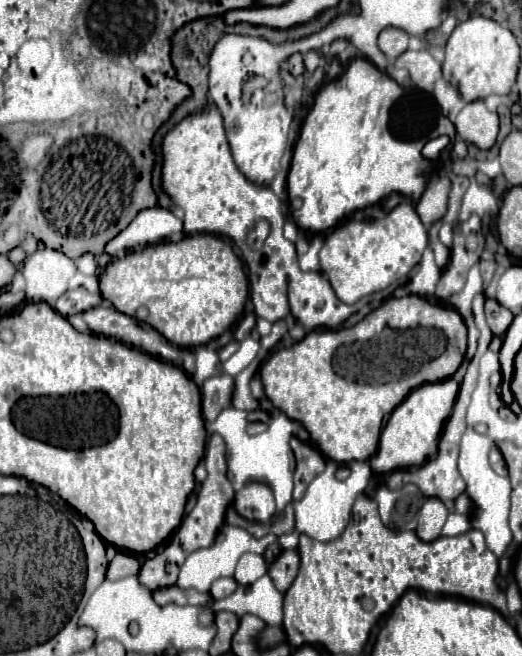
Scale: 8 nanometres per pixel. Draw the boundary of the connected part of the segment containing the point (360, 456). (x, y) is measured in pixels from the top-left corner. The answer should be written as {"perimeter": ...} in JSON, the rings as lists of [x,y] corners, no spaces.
{"perimeter":[[[421,296],[389,298],[353,328],[315,330],[291,348],[273,354],[261,366],[261,382],[265,396],[273,402],[273,406],[283,410],[291,420],[301,422],[325,458],[343,464],[351,460],[365,462],[377,452],[385,414],[391,414],[393,408],[401,404],[405,396],[417,386],[451,378],[461,366],[465,350],[467,328],[455,310],[431,304]]]}

